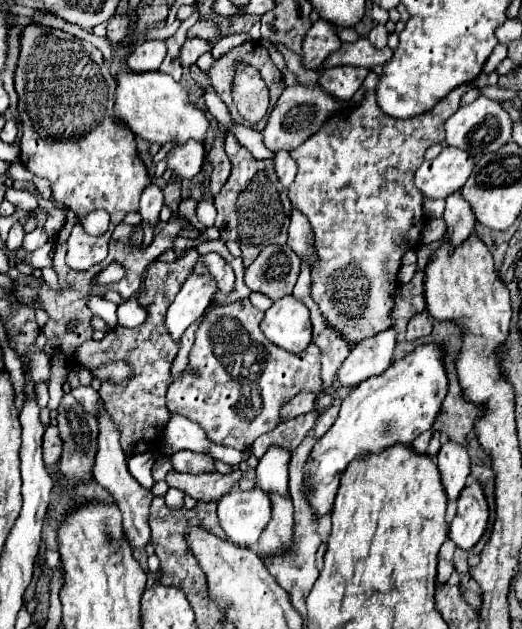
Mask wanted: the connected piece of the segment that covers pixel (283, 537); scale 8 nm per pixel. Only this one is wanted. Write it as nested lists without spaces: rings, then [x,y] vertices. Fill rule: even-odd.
[[[268,495],[272,503],[272,519],[266,525],[266,531],[262,531],[262,539],[258,539],[258,553],[270,555],[280,553],[286,547],[290,547],[290,533],[292,533],[292,503],[284,495]]]

